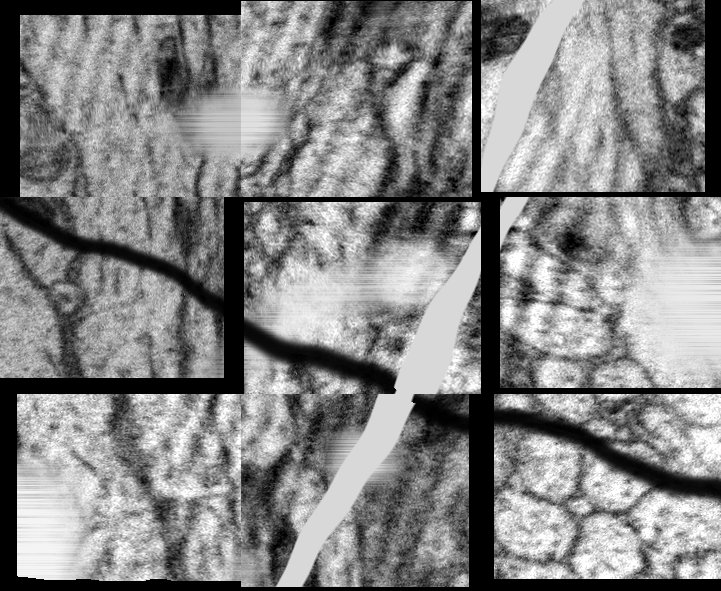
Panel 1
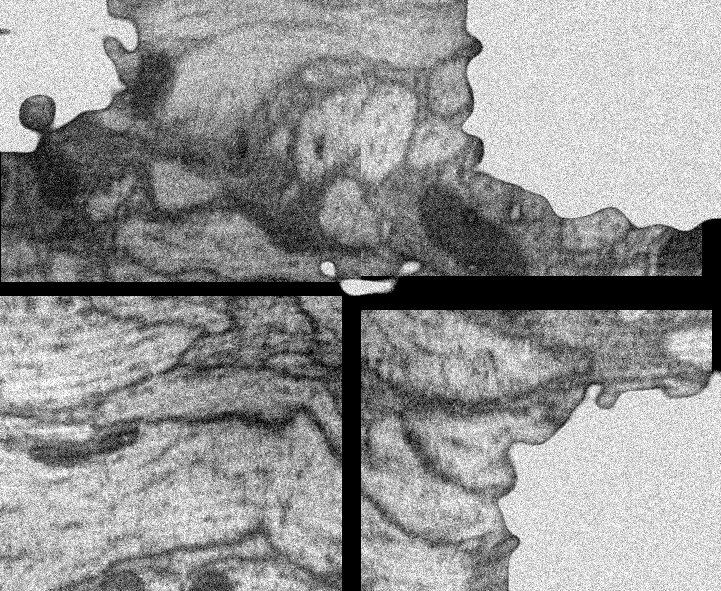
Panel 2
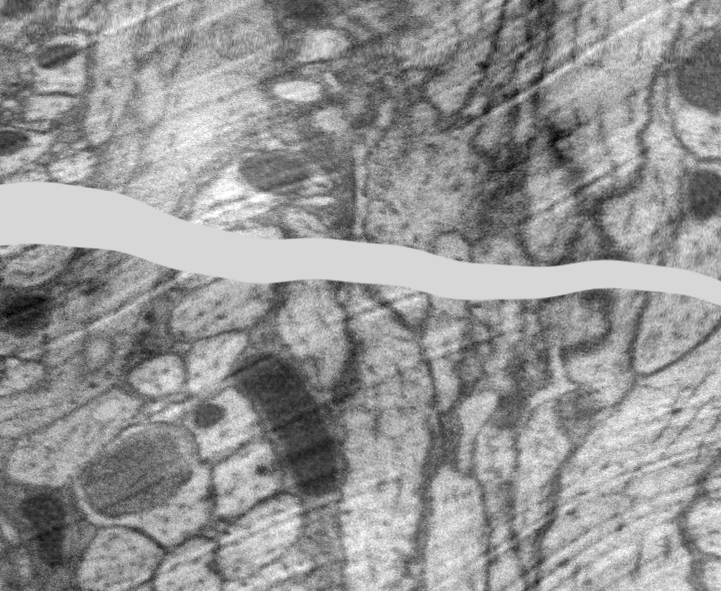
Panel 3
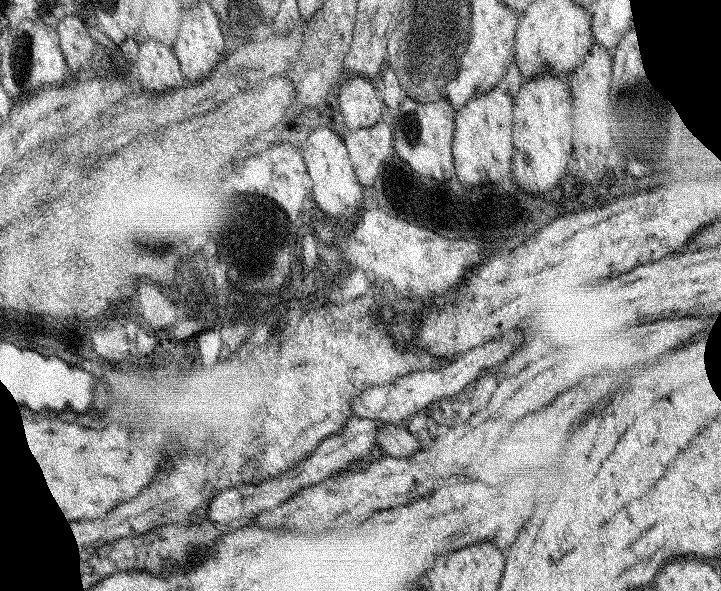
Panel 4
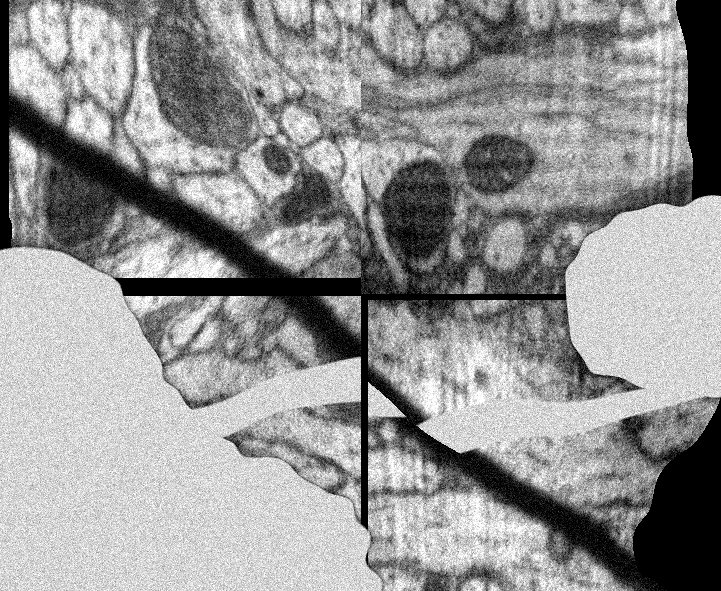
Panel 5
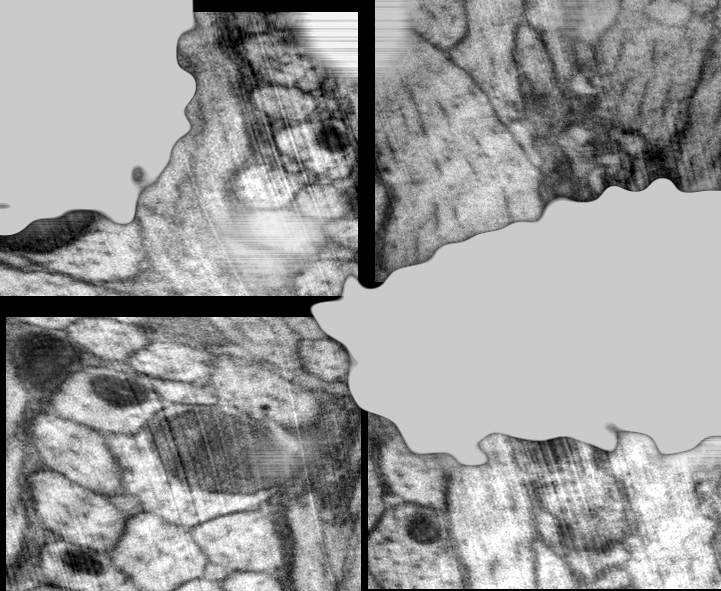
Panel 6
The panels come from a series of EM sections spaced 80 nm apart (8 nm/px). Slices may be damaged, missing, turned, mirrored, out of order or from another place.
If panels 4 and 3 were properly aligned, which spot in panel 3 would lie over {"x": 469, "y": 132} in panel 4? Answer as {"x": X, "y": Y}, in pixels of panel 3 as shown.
{"x": 243, "y": 461}

